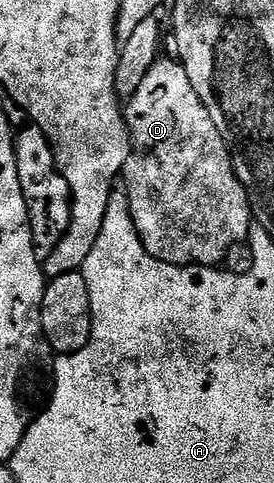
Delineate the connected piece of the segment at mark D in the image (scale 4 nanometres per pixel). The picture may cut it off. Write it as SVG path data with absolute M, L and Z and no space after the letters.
M176 58L157 59L155 66L142 78L142 86L138 86L138 94L134 94L126 104L126 119L128 122L128 132L132 136L132 152L128 156L128 161L122 173L122 188L128 194L130 202L130 214L138 234L142 238L142 246L154 258L158 258L167 264L179 264L181 266L216 266L221 263L230 250L230 246L245 243L248 239L248 231L252 229L254 223L252 218L252 208L248 204L248 192L242 186L242 182L236 176L236 171L232 168L232 154L228 143L218 134L218 126L214 126L214 118L210 118L210 110L198 98L194 86L190 86L190 78L186 78L184 65Z

